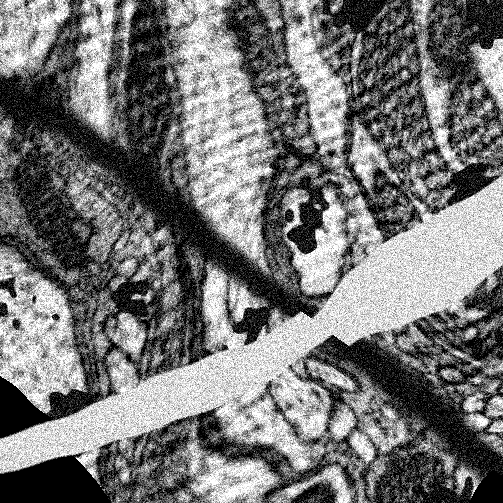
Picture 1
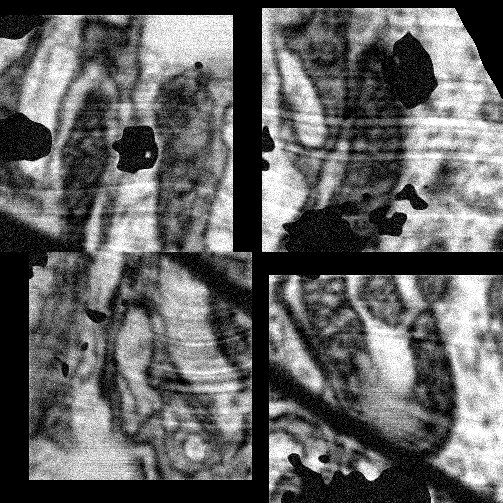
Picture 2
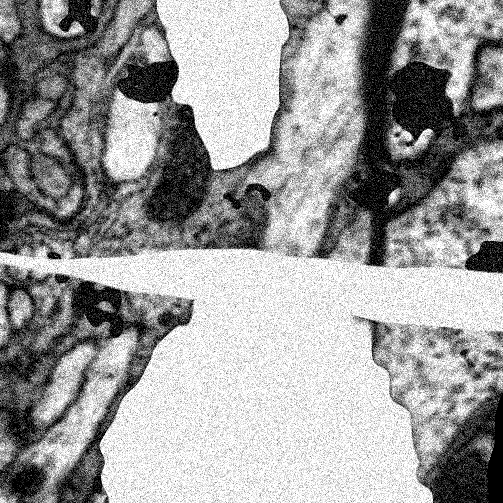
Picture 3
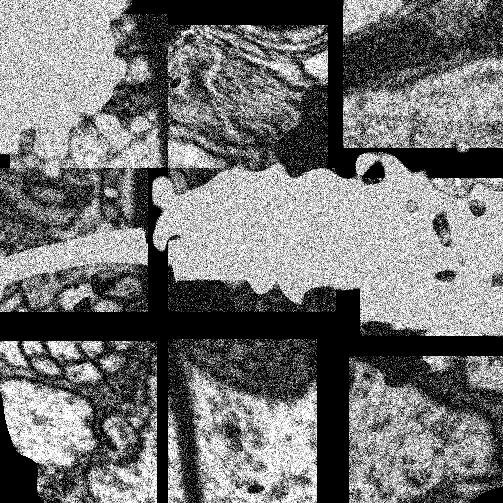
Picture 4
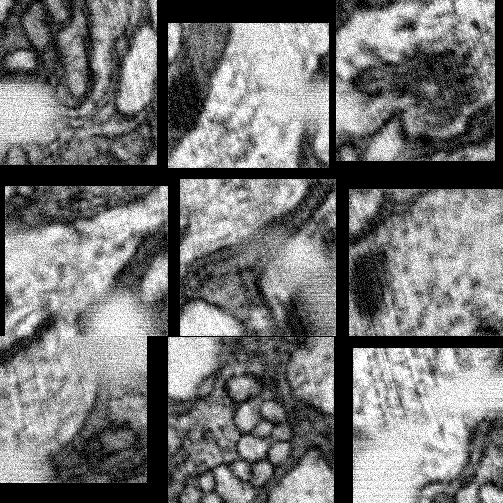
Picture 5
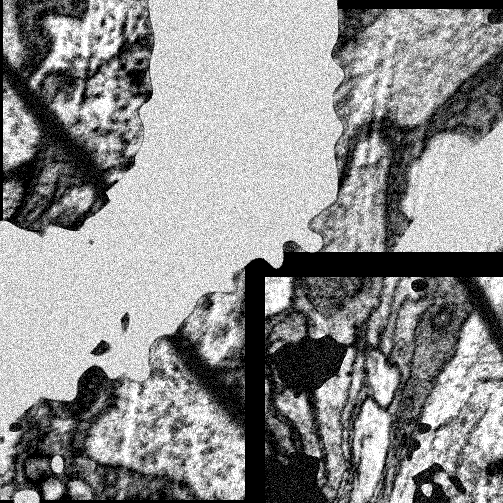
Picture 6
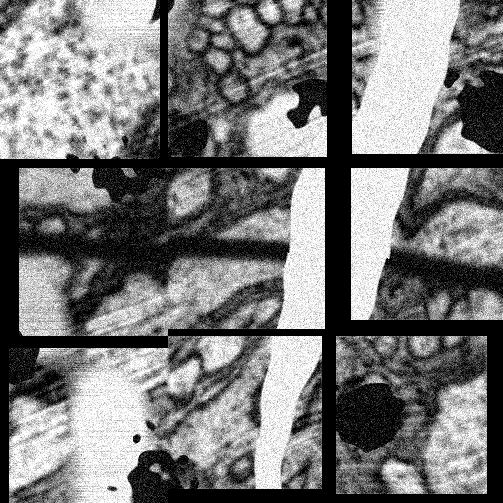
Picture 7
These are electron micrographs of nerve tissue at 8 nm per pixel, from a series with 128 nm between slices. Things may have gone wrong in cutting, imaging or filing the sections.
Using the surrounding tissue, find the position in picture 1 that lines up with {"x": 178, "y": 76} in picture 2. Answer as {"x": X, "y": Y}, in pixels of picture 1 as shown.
{"x": 216, "y": 5}

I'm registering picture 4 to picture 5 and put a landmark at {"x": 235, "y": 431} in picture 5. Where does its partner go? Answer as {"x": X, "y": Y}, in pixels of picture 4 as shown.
{"x": 59, "y": 295}

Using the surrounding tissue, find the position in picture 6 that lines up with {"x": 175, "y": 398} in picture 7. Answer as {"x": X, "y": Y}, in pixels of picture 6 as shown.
{"x": 386, "y": 386}

